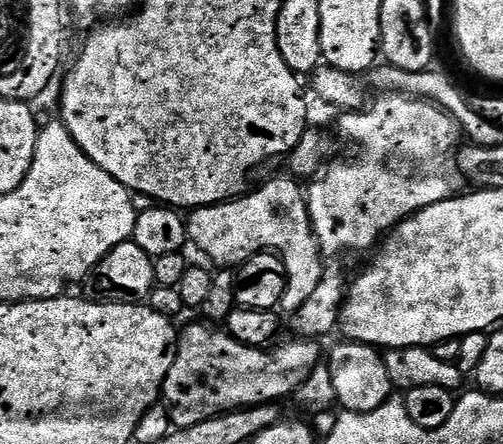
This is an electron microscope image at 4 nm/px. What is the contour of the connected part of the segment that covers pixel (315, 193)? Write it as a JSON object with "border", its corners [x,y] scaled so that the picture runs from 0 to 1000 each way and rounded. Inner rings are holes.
{"border":[[[761,207],[757,214],[751,214],[751,221],[744,230],[740,227],[722,243],[688,250],[674,261],[680,266],[672,273],[672,291],[680,297],[682,313],[698,327],[696,347],[690,354],[668,356],[670,351],[666,351],[662,358],[650,360],[634,378],[632,387],[624,392],[620,405],[604,426],[608,464],[616,477],[616,500],[624,514],[624,536],[632,543],[632,559],[656,583],[672,583],[678,570],[732,568],[730,572],[734,572],[765,536],[767,527],[775,518],[785,516],[795,500],[809,498],[821,480],[833,480],[843,466],[859,466],[867,457],[887,453],[905,432],[901,412],[887,401],[887,360],[893,354],[897,360],[899,347],[915,327],[915,320],[911,320],[911,309],[915,311],[915,284],[911,275],[887,248],[865,236],[863,230],[843,227],[835,218],[819,218],[813,209]]]}

